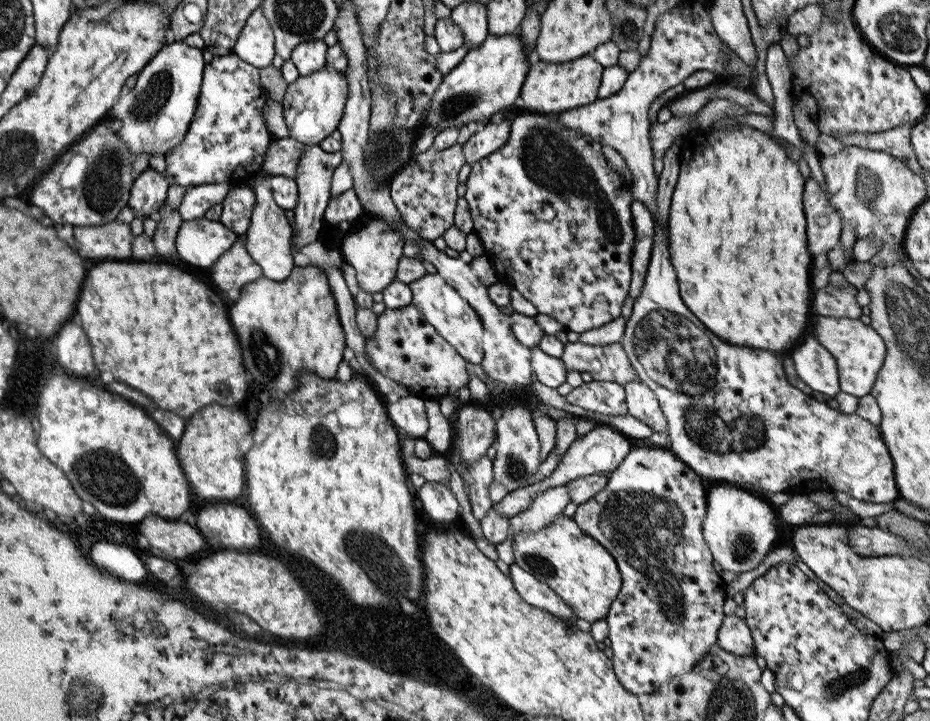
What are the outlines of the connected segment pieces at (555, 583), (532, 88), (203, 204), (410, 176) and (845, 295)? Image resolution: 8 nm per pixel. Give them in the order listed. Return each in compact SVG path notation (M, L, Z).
M559 514L554 522L533 533L512 534L514 562L547 584L574 612L576 619L605 620L622 586L619 566L597 540L588 536L573 518Z
M590 54L573 61L549 63L534 59L521 88L525 110L540 114L557 115L562 111L579 108L599 98L599 86L605 68Z
M206 184L193 186L184 194L177 211L184 221L202 218L209 208L226 198L231 187L236 187L236 185Z
M460 144L446 150L428 150L413 156L404 168L394 176L390 186L391 197L406 226L413 228L422 238L434 241L443 236L453 224L458 194L459 174L466 164Z
M829 284L814 294L812 308L820 316L836 316L836 318L859 319L862 306L856 302L858 289L836 289Z

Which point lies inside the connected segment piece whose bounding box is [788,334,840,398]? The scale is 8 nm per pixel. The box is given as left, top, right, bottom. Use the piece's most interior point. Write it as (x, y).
(814, 364)

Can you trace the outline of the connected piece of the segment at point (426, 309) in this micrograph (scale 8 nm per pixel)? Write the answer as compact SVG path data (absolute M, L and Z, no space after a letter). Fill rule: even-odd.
M438 272L434 274L426 273L422 278L411 282L409 287L412 291L411 303L424 316L425 321L429 322L464 360L479 364L481 358L484 358L482 346L484 327L479 314L476 314L472 306Z

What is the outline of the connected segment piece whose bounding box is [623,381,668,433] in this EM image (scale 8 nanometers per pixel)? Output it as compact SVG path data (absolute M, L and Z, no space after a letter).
M630 381L623 385L627 412L647 424L653 431L667 433L666 417L651 389L642 381Z

